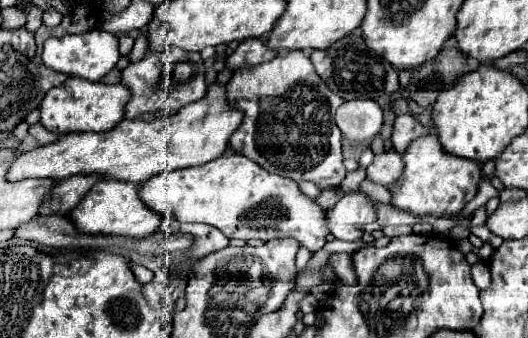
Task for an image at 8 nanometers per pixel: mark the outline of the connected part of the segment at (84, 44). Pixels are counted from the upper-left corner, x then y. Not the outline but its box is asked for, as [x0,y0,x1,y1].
[41,29,121,81]

